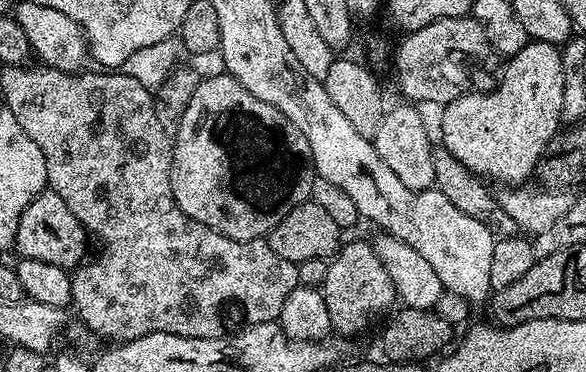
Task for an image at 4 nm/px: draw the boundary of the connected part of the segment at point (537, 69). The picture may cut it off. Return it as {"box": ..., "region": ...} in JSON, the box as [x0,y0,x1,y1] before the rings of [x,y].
{"box":[440,41,564,185],"region":[[[529,41],[524,48],[511,56],[504,67],[504,76],[493,91],[476,91],[473,95],[457,94],[452,102],[443,104],[440,115],[442,146],[450,151],[469,171],[477,177],[490,175],[510,185],[520,185],[533,178],[538,164],[545,158],[548,142],[556,135],[562,124],[564,102],[562,101],[562,57],[555,43]]]}

